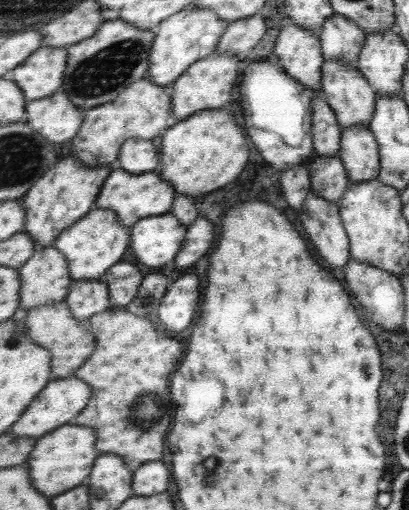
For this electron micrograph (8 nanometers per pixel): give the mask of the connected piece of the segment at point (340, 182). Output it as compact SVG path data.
M337 155L312 156L309 161L310 190L324 199L339 204L349 186L348 173Z

